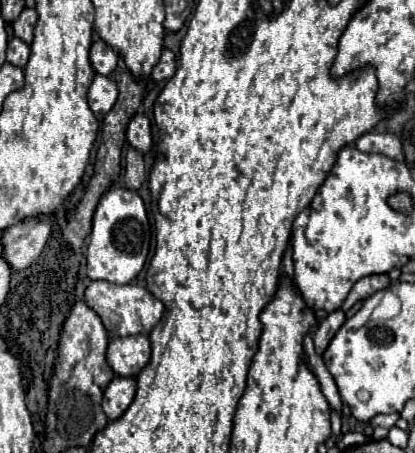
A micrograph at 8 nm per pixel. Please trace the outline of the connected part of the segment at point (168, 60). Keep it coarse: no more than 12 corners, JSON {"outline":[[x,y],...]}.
{"outline":[[163,49],[151,71],[151,81],[161,83],[175,73],[175,55]]}

